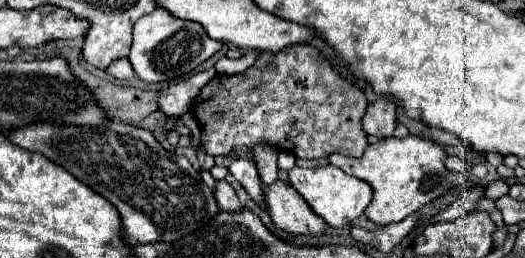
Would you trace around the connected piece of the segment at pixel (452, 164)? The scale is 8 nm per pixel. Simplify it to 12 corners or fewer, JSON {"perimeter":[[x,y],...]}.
{"perimeter":[[447,156],[447,168],[469,172],[472,164],[459,156]]}

